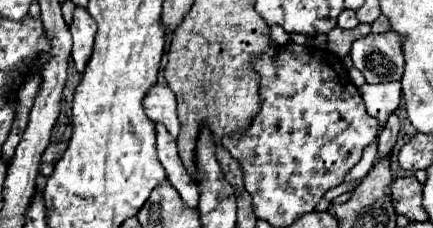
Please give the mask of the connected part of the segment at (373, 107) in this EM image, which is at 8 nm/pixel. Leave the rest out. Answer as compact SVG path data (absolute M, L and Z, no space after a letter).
M382 82L382 84L364 84L360 86L360 96L366 102L366 108L372 116L380 120L380 128L384 126L390 112L394 112L400 104L400 82Z

